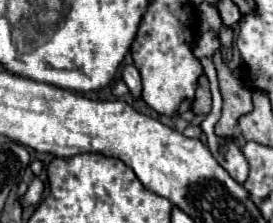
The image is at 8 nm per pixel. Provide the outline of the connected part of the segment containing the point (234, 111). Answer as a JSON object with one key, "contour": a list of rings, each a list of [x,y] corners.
{"contour":[[[220,49],[214,51],[214,65],[218,71],[218,81],[220,81],[220,91],[224,99],[222,107],[222,117],[216,123],[216,135],[218,137],[232,137],[234,129],[238,125],[238,119],[246,113],[252,111],[252,93],[244,89],[240,79],[232,75],[232,71],[224,65]]]}

